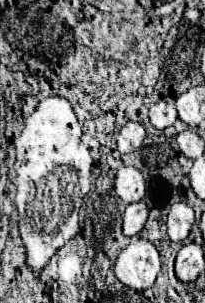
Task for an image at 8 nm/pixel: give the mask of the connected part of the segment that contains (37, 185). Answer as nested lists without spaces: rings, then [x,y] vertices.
[[[46,97],[40,101],[36,111],[26,119],[22,135],[16,139],[16,209],[18,209],[18,229],[22,243],[26,247],[26,265],[38,277],[52,255],[66,243],[66,237],[72,239],[78,235],[78,211],[84,195],[90,191],[90,151],[80,141],[82,127],[72,111],[72,105],[64,97]]]

